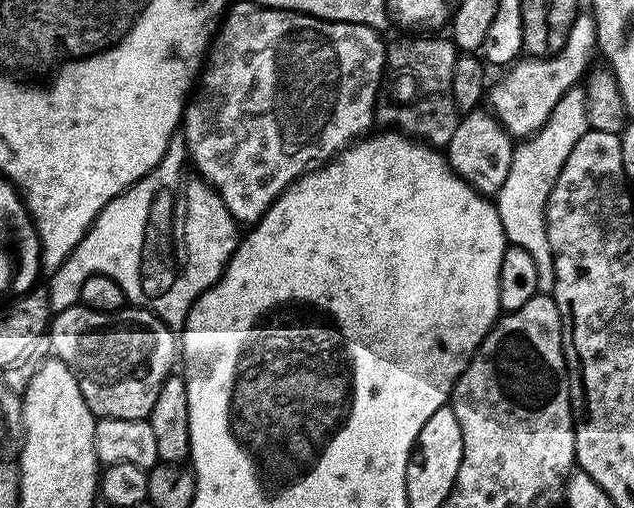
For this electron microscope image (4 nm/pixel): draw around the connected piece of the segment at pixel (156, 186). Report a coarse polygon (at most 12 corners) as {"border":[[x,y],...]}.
{"border":[[187,141],[97,215],[45,292],[104,273],[172,330],[241,229]]}

